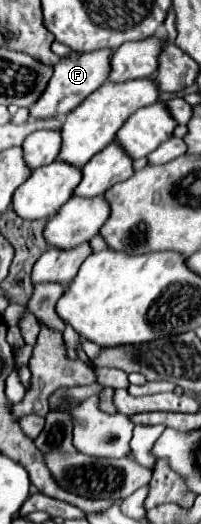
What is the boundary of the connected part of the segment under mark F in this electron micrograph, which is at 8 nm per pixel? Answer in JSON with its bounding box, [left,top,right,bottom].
[31,50,113,118]

